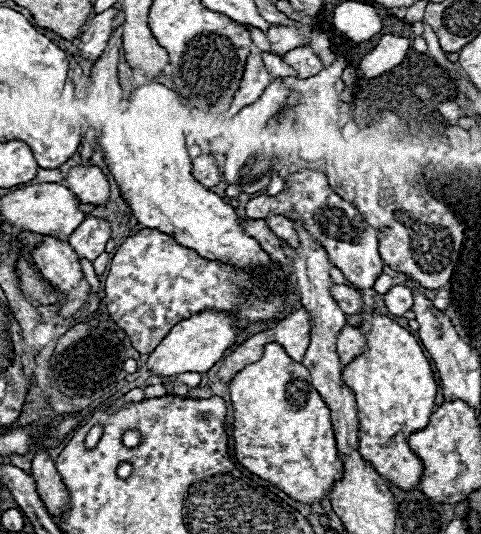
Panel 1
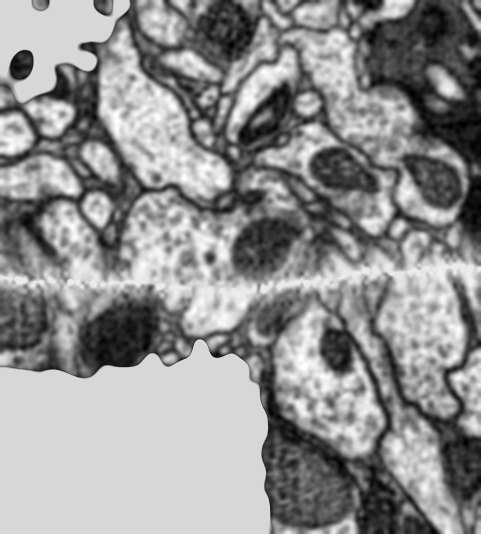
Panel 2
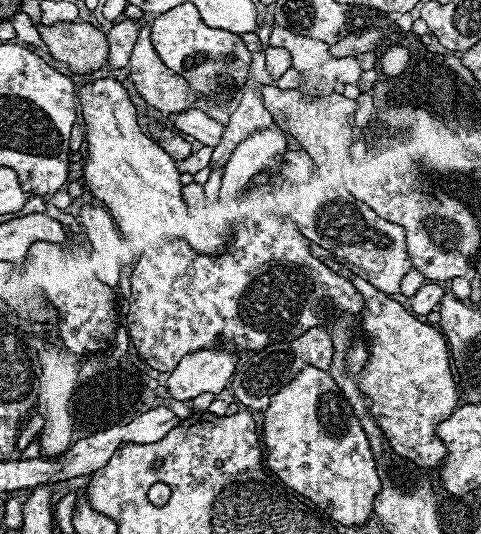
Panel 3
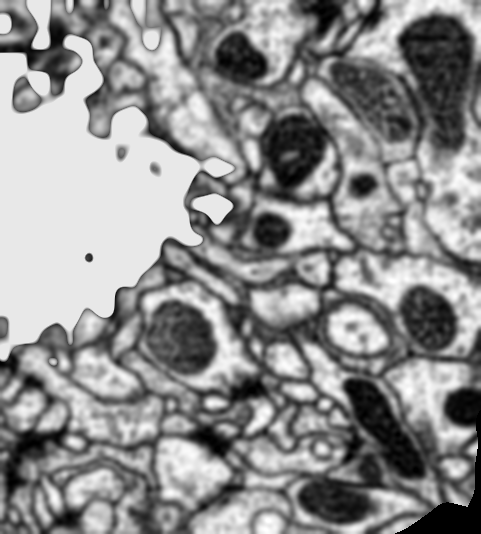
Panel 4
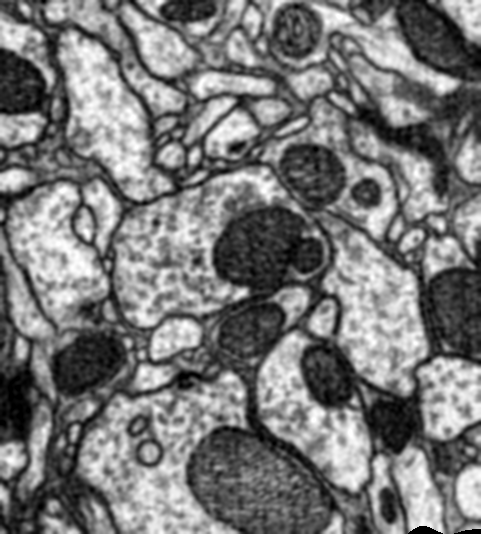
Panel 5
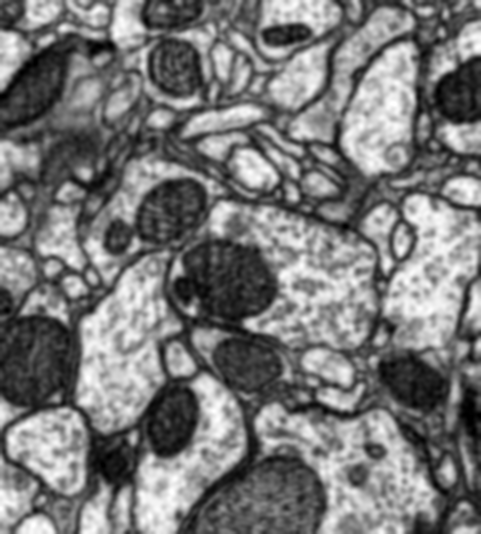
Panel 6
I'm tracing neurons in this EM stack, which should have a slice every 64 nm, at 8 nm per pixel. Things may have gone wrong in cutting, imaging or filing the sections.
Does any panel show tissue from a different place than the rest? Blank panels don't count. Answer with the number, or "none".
4

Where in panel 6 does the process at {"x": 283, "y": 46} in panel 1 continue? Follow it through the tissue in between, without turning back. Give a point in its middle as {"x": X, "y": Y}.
{"x": 222, "y": 57}

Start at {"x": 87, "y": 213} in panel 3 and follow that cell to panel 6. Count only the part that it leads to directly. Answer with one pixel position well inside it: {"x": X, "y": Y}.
{"x": 376, "y": 227}

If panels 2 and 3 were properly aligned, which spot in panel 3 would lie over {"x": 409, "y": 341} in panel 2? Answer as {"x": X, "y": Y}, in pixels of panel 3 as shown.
{"x": 402, "y": 396}

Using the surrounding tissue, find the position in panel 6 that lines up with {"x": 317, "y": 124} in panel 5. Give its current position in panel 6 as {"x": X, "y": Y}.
{"x": 161, "y": 162}

